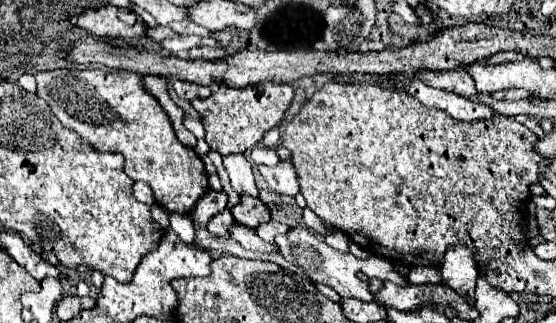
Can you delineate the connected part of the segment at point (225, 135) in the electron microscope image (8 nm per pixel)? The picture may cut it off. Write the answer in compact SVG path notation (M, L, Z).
M260 82L242 90L230 88L222 83L220 88L208 98L195 98L191 101L191 105L202 116L208 146L214 152L220 152L226 156L226 154L246 152L248 148L260 144L264 134L280 124L280 118L290 106L294 94L294 90L287 83Z

